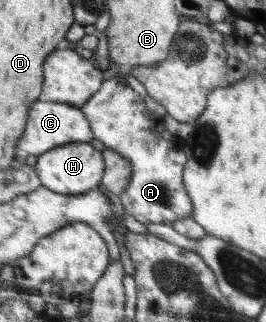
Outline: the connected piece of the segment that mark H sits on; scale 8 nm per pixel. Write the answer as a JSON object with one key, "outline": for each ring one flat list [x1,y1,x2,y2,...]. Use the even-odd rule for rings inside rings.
{"outline":[[73,142,54,147,43,155,37,156,38,160,33,166,42,187,49,188,63,195,75,195,88,192,101,184,104,174,104,161,100,150,92,143]]}

